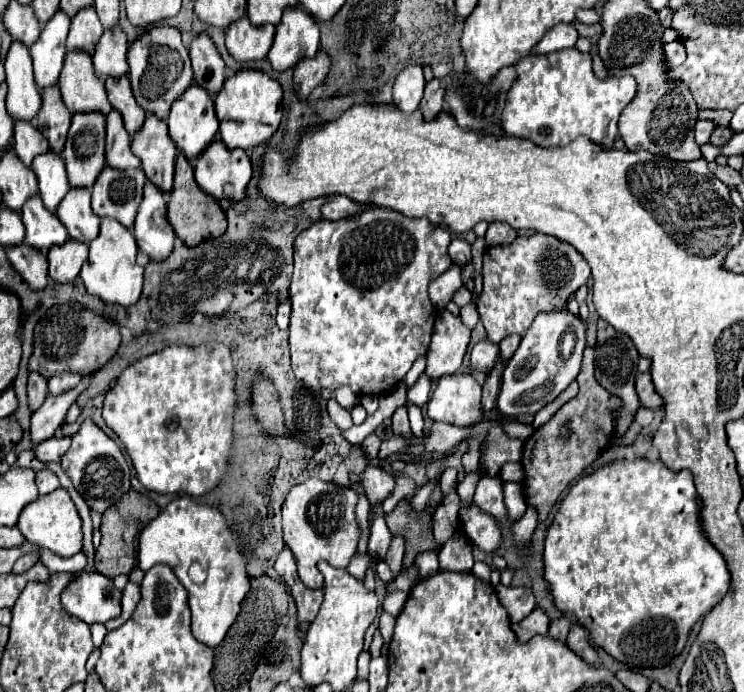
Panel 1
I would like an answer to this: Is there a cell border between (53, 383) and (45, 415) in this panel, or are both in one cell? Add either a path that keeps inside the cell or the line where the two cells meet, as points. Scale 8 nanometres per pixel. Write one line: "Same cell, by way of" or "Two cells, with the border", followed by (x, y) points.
Two cells, with the border (49, 395), (59, 396), (64, 392), (68, 392), (68, 390), (76, 388), (76, 386), (80, 383), (80, 380), (82, 380), (82, 377)

